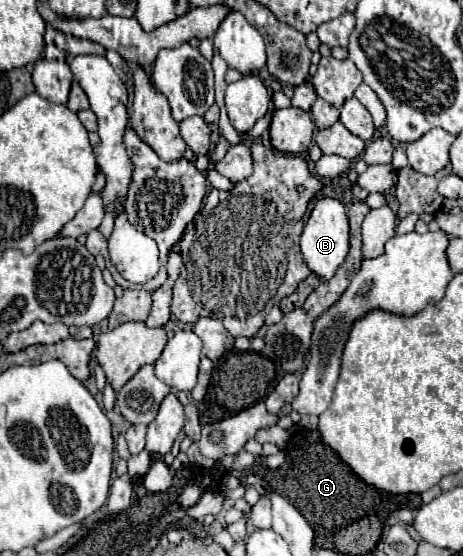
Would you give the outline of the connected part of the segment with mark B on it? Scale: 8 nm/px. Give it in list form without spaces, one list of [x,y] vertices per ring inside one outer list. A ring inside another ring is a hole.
[[[320,198],[314,204],[314,210],[300,238],[300,248],[308,268],[314,274],[318,274],[322,280],[330,280],[348,254],[348,238],[350,238],[350,230],[348,230],[348,216],[346,216],[344,204],[336,198]]]

